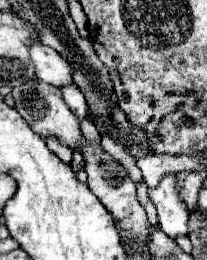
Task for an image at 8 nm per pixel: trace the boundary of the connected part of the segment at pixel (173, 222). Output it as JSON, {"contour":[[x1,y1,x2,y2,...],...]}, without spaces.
{"contour":[[167,175,157,189,149,191,149,197,157,207,157,219,163,233,171,239,177,235,187,235,189,213,185,211,185,203,179,199,175,189,175,175]]}

